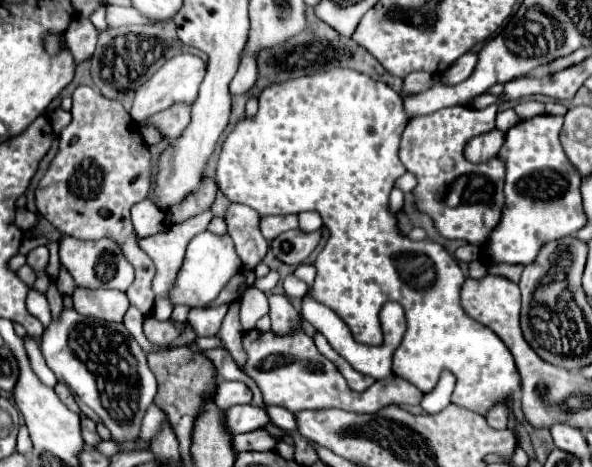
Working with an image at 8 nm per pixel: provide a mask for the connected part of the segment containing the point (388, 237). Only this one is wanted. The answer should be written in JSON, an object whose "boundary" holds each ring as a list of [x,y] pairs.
{"boundary":[[[335,67],[271,85],[259,97],[257,117],[239,121],[223,143],[217,165],[219,189],[229,201],[249,205],[259,215],[317,211],[329,229],[329,241],[317,255],[317,277],[309,295],[333,309],[347,323],[353,339],[365,345],[383,343],[379,311],[385,301],[401,303],[407,317],[407,331],[403,343],[393,353],[393,373],[413,383],[421,393],[431,393],[439,373],[449,369],[457,377],[451,403],[485,417],[497,403],[509,403],[521,391],[519,371],[507,345],[489,327],[463,311],[459,291],[465,275],[457,261],[439,243],[411,241],[405,237],[397,227],[395,215],[389,211],[393,183],[405,173],[399,159],[401,123],[405,127],[407,117],[399,93],[351,69]]]}

